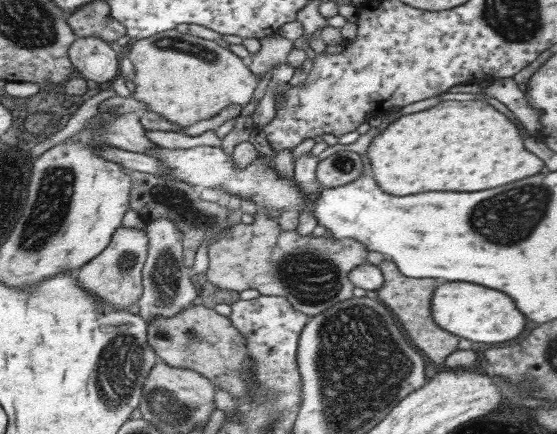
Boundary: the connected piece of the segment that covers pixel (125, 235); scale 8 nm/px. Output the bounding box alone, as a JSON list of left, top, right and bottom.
[78,226,149,311]

